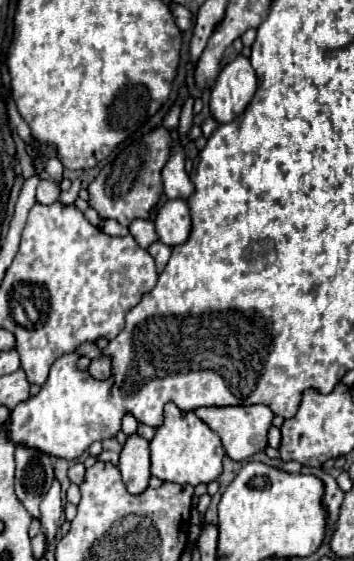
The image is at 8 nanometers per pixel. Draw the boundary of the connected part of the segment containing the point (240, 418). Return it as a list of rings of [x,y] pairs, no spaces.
[[[244,405],[244,407],[198,407],[196,417],[200,417],[212,431],[222,439],[226,455],[234,461],[244,461],[250,455],[262,451],[268,445],[266,433],[272,421],[272,411],[264,405]]]

